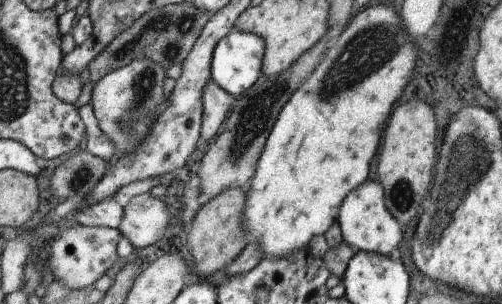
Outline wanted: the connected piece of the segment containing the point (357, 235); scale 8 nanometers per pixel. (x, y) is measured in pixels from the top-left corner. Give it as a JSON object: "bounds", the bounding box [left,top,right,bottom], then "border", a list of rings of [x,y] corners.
{"bounds":[335,180,402,256],"border":[[[366,180],[364,184],[356,186],[352,192],[348,192],[338,208],[335,221],[340,228],[342,242],[355,251],[377,252],[384,256],[395,256],[396,245],[402,238],[402,226],[386,210],[382,200],[382,186],[377,180]]]}

